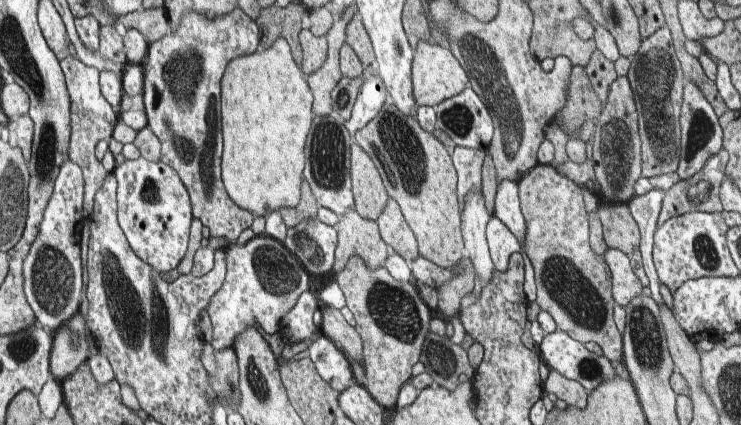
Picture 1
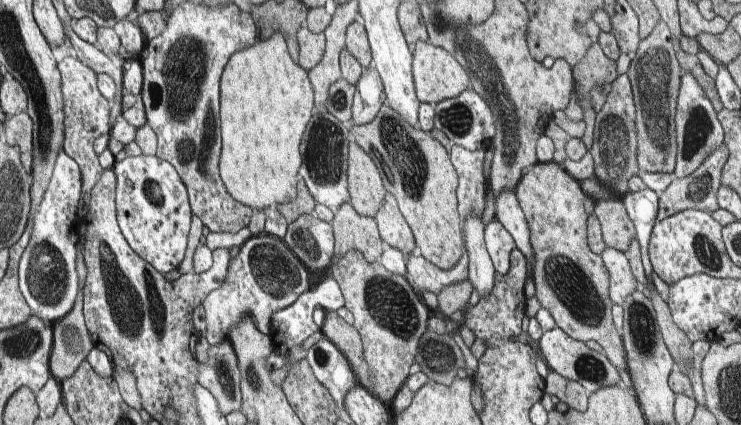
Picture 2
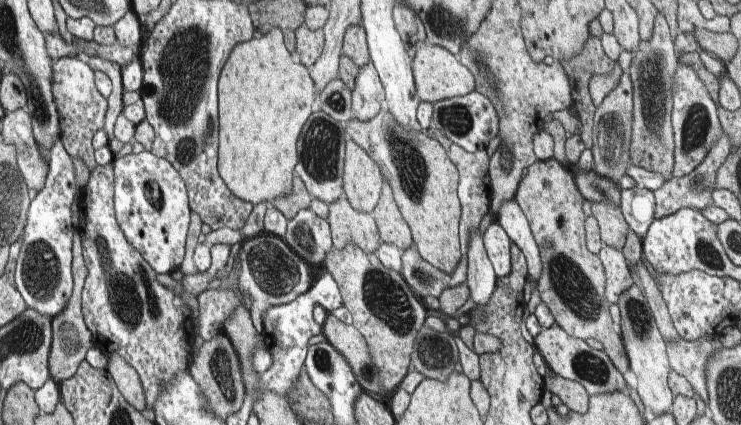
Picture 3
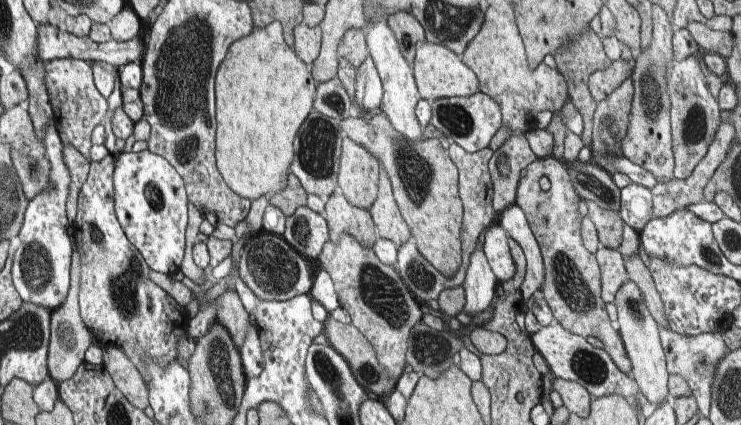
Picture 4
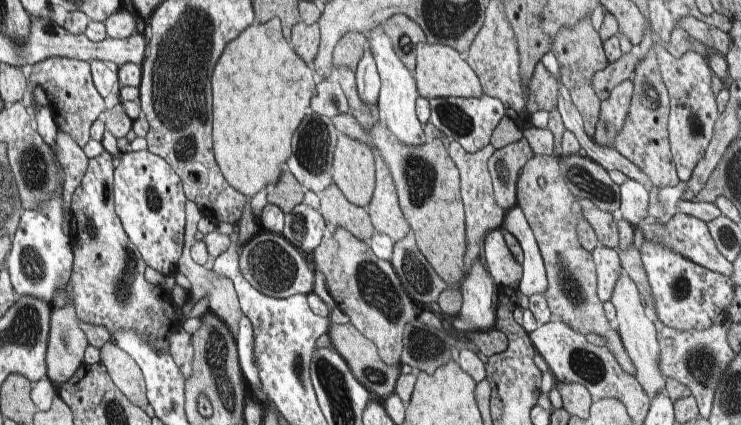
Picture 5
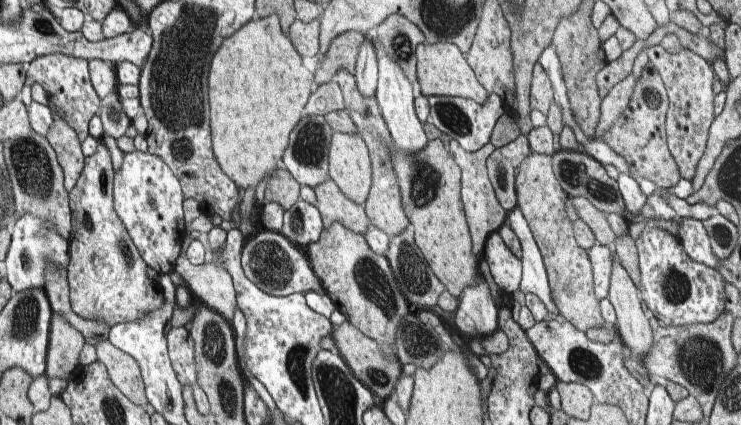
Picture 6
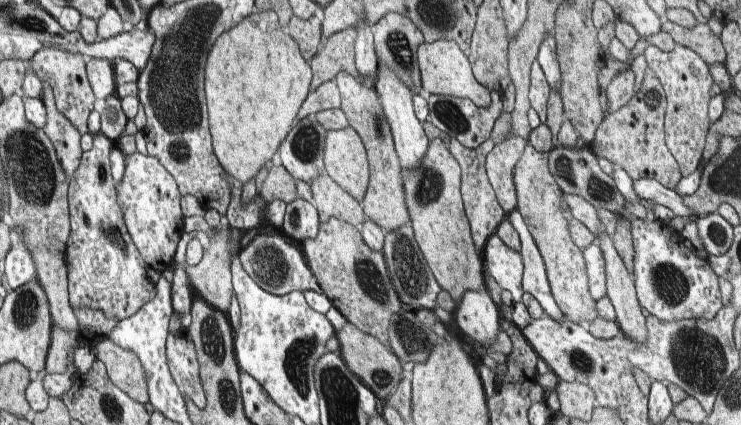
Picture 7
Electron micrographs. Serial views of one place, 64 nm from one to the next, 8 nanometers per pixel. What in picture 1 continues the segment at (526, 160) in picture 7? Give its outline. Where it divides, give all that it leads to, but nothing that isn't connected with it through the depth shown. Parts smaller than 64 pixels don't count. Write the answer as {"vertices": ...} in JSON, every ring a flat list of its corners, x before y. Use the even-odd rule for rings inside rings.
{"vertices":[[539,164,528,174,525,174,517,182,521,189,522,209,525,214,527,225,527,236,525,237,523,252,530,258,536,277,536,287,538,298,535,302,542,311,548,312,556,327,569,334,573,340,580,341,581,344,595,342,600,346,604,356,615,364,622,362,622,334,616,330,616,324,612,320,612,308,615,301,613,294,610,294,610,272,606,276,605,258,596,254,589,241,589,214,585,210,582,188,559,174,551,165]]}

